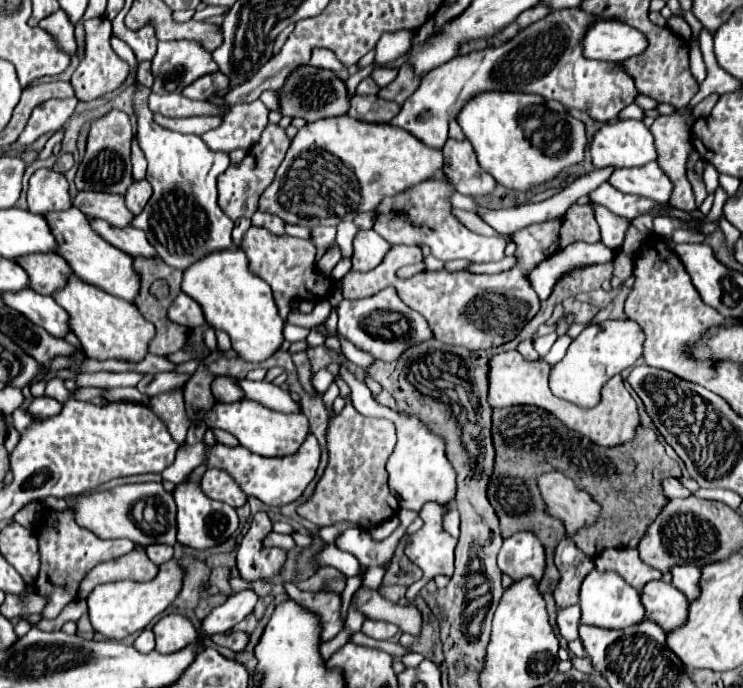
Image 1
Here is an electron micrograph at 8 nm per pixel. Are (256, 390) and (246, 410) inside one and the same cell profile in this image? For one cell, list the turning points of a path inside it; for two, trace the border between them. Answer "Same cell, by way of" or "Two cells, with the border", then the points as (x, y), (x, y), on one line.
Two cells, with the border (244, 398), (257, 401), (259, 404), (265, 405), (267, 408), (270, 408), (271, 410), (279, 411), (282, 413), (297, 413), (301, 410)

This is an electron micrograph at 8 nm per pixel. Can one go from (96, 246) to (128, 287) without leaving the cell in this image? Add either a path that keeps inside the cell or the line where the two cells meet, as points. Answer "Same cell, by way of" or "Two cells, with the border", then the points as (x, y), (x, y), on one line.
Same cell, by way of (107, 268)

